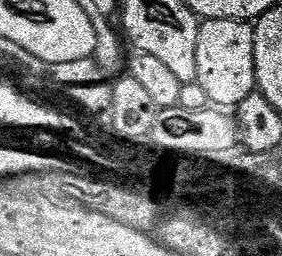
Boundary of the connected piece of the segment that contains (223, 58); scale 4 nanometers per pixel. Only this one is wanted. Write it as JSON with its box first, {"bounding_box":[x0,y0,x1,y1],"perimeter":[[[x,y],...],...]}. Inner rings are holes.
{"bounding_box":[196,19,256,107],"perimeter":[[[236,19],[203,20],[198,26],[200,39],[196,39],[196,75],[204,87],[209,104],[214,107],[236,107],[256,92],[256,67],[254,66],[254,27],[251,22]]]}

